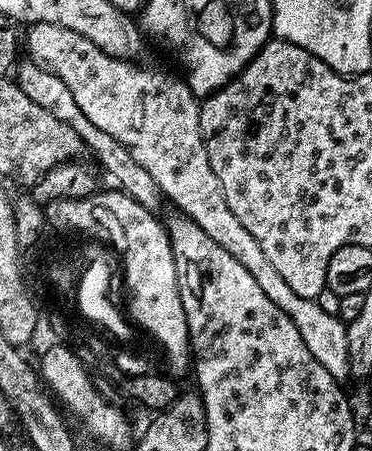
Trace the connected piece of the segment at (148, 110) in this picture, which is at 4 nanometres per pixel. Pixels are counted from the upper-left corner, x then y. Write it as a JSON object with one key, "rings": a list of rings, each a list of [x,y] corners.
{"rings":[[[40,23],[29,26],[25,31],[24,49],[30,52],[27,53],[29,60],[64,79],[80,111],[84,111],[100,131],[128,147],[132,159],[136,159],[136,163],[156,179],[156,187],[163,198],[169,204],[171,201],[177,212],[192,218],[209,237],[220,243],[220,247],[224,247],[224,251],[228,251],[228,255],[232,255],[232,259],[236,259],[236,263],[244,266],[244,271],[256,279],[264,295],[268,295],[268,299],[272,299],[272,303],[292,319],[296,331],[300,331],[300,339],[304,339],[304,347],[312,351],[316,363],[320,363],[320,367],[324,367],[324,371],[339,383],[345,382],[345,377],[351,376],[347,324],[338,316],[328,315],[317,300],[296,295],[296,291],[292,291],[292,287],[288,287],[276,272],[276,267],[272,267],[260,243],[256,243],[240,219],[232,215],[232,207],[228,207],[228,199],[224,199],[220,179],[216,179],[216,171],[212,171],[212,163],[208,163],[208,151],[200,131],[199,98],[194,96],[185,80],[181,76],[161,73],[158,69],[145,69],[138,65],[142,63],[108,55],[100,51],[96,43],[84,39],[84,35],[68,31],[68,27]]]}

